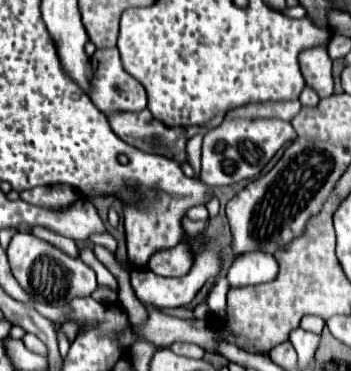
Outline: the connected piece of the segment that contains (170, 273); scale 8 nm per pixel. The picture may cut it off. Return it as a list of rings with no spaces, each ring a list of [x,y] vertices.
[[[182,242],[173,248],[155,252],[149,262],[147,268],[151,272],[155,272],[157,276],[163,277],[181,277],[187,274],[193,265],[194,257],[190,253],[186,244]]]

